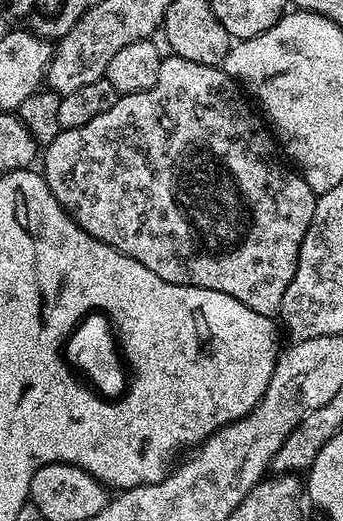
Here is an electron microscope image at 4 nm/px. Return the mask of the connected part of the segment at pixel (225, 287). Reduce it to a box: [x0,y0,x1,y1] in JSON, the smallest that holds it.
[41,55,316,318]

